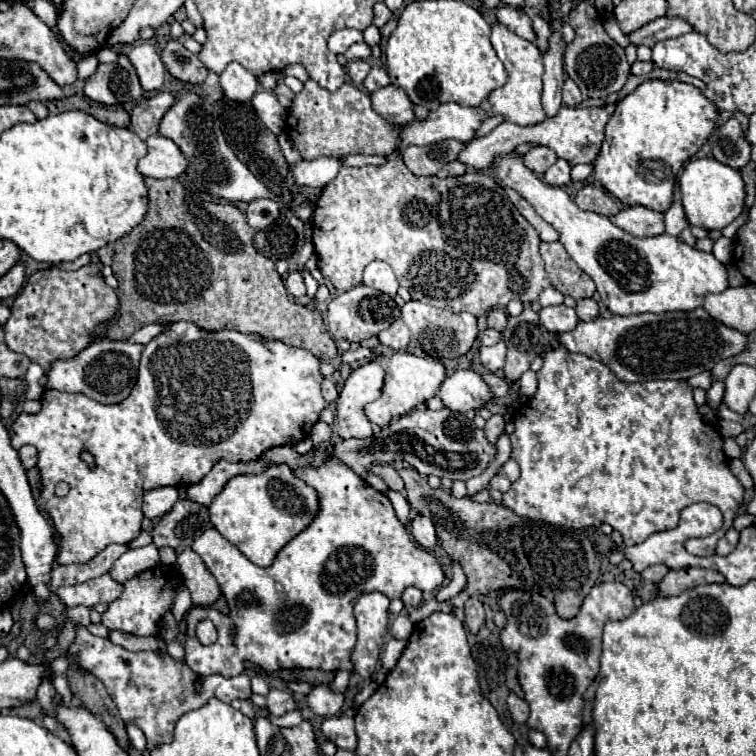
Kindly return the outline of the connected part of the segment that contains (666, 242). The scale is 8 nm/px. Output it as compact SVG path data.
M514 151L496 159L496 181L502 187L516 189L524 199L530 201L530 205L538 211L538 215L548 221L558 233L560 241L570 253L570 257L576 261L576 265L588 273L596 287L602 303L616 315L638 315L638 313L666 313L666 311L692 311L704 305L706 293L722 293L728 287L728 273L726 267L712 255L704 251L696 251L694 247L680 243L676 237L670 235L656 235L656 237L634 237L620 227L616 227L608 217L582 211L570 195L562 187L546 187L536 173L532 173L524 163L522 157L518 157Z

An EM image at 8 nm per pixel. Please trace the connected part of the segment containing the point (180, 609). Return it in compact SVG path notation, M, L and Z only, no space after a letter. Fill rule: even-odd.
M182 585L176 593L176 599L174 599L174 607L172 607L172 615L176 621L182 621L182 617L186 615L186 611L192 607L192 597L190 597L190 591Z

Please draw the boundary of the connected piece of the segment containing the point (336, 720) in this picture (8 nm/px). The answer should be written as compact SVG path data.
M328 717L320 725L320 733L340 749L354 751L358 745L352 717Z

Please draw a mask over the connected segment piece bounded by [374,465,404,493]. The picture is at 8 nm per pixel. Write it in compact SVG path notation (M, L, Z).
M376 465L374 473L384 479L384 483L388 485L388 489L404 493L404 481L402 481L402 477L398 475L398 471L394 467L390 467L390 465Z

